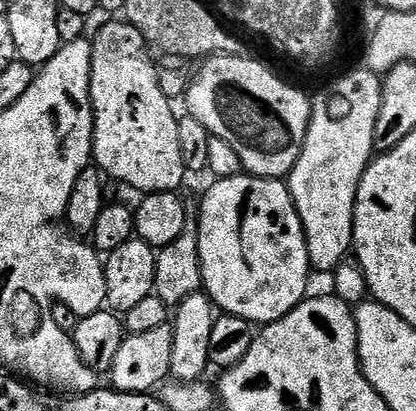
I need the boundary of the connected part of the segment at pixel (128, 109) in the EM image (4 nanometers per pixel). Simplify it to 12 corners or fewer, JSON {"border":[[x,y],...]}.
{"border":[[126,20],[91,42],[96,167],[178,191],[179,118]]}

